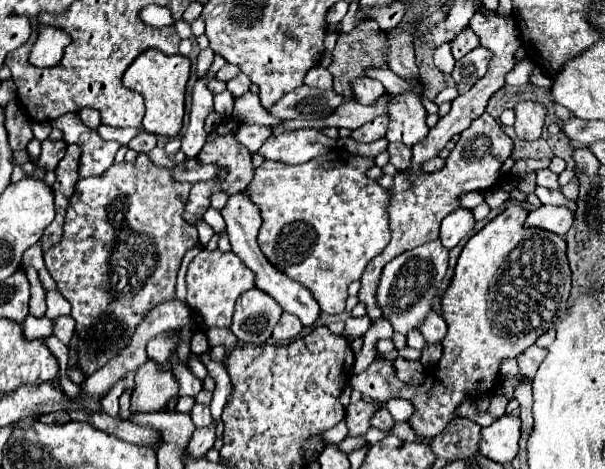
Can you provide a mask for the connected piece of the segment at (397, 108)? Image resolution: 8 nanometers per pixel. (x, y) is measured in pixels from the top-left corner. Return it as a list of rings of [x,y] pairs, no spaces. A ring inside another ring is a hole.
[[[416,84],[416,92],[412,94],[394,94],[388,110],[390,126],[386,138],[390,142],[400,140],[406,146],[414,146],[428,136],[426,124],[426,108],[420,102],[418,92],[422,92],[422,84]]]

